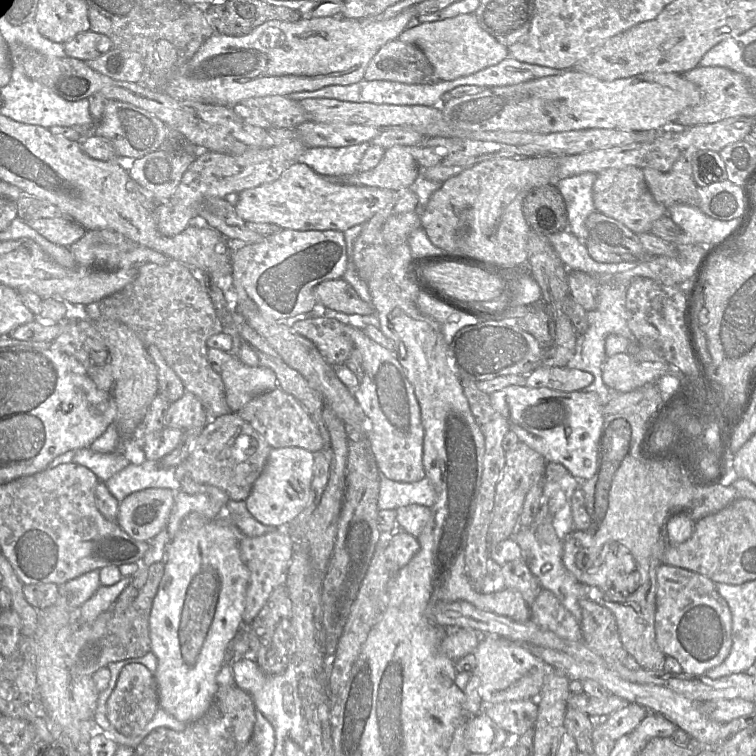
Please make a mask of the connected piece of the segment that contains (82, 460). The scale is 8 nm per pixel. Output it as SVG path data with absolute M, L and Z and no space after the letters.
M90 447L77 449L74 452L72 463L88 468L101 482L107 481L130 464L119 451L100 453L91 450Z

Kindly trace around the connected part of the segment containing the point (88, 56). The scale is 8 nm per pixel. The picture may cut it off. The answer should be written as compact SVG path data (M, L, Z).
M91 30L77 34L63 45L67 56L85 62L101 56L114 47L109 37Z

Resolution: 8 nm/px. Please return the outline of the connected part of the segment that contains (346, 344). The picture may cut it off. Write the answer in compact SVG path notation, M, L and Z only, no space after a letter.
M310 317L305 320L297 321L290 327L293 332L313 342L322 357L332 366L344 365L345 361L349 358L354 349L353 342L345 333L345 324L341 323L336 318L327 319L324 317Z

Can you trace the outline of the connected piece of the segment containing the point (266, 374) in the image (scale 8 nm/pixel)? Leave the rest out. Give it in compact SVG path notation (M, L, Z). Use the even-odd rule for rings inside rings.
M229 354L220 372L225 386L226 401L232 412L237 412L251 399L277 387L275 373L268 367L243 364Z

